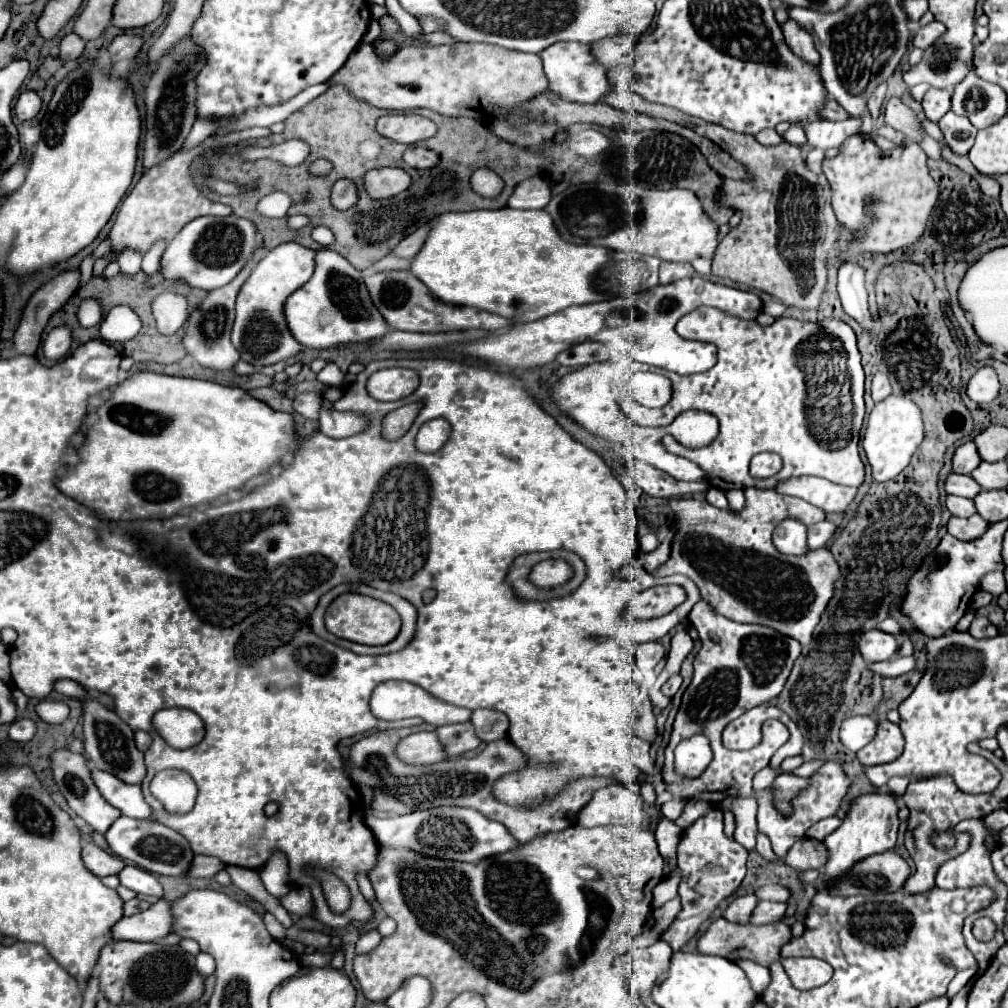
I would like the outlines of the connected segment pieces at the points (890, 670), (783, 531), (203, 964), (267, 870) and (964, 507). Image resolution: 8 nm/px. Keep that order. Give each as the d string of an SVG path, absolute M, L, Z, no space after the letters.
M893 657L885 663L873 663L871 669L875 673L881 673L883 677L899 677L903 673L909 673L915 669L915 657Z
M785 519L775 529L773 543L785 555L805 555L811 551L807 545L807 527L795 519Z
M199 953L199 955L195 957L195 969L197 969L203 977L213 975L213 971L215 971L215 961L213 961L213 957L209 957L207 953Z
M273 853L273 857L267 861L267 865L259 873L259 877L261 877L265 889L273 897L281 897L281 895L285 895L292 887L292 884L289 883L287 873L289 873L287 859L281 853Z
M947 495L947 501L945 501L947 509L955 515L955 517L971 517L975 515L975 505L971 499L963 499L963 497L955 497L955 495Z

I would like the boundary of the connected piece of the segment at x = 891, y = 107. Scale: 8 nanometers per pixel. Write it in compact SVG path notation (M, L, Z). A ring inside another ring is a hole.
M893 97L885 107L885 123L891 125L895 131L901 131L909 141L915 141L915 143L921 143L925 135L921 119L915 115L911 107L907 107L897 97Z

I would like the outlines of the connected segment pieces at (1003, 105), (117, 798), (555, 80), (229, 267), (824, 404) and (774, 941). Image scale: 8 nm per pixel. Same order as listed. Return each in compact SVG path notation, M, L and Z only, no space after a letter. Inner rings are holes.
M969 73L953 91L953 111L971 121L977 129L987 129L995 125L1007 113L1007 95L1005 91L989 81L979 79L975 73Z
M93 769L93 781L101 795L107 799L107 803L117 807L123 815L129 815L133 819L155 819L141 795L139 785L127 785L111 773L99 769Z
M573 41L553 43L541 53L543 69L549 79L549 91L557 93L561 99L577 101L577 103L589 103L589 101L601 101L607 93L613 91L613 85L607 79L607 69L595 59L591 53L591 45L581 45Z
M197 217L187 223L177 237L165 247L161 257L161 273L169 281L181 281L189 287L213 291L227 285L253 255L259 245L257 227L243 217Z
M697 307L697 311L687 313L675 326L675 331L683 338L698 340L717 345L719 349L719 361L711 371L699 373L699 375L675 375L667 371L655 371L663 373L673 381L673 399L663 409L629 409L625 411L627 417L639 426L662 427L671 424L675 417L687 409L703 409L713 413L719 419L719 435L717 441L709 447L689 451L683 449L671 435L665 435L661 439L661 445L667 453L687 457L695 461L699 467L705 469L709 479L713 479L715 488L722 491L732 489L745 489L745 487L757 487L757 489L775 489L781 481L791 477L823 477L833 483L843 483L851 487L859 487L865 481L865 465L859 457L859 435L865 419L865 373L861 367L861 353L857 349L857 339L853 329L835 319L835 323L829 325L815 325L809 321L797 321L789 317L775 319L773 325L759 325L753 319L739 319L733 315L723 313L721 309L713 307ZM811 407L819 407L819 433L817 433L817 419L813 419ZM771 451L777 453L783 459L783 469L769 479L751 479L749 475L749 461L753 455Z
M723 917L713 921L711 927L707 929L705 935L701 935L697 949L699 953L705 955L717 955L717 957L725 957L729 961L739 961L739 959L749 959L757 965L769 967L773 961L781 959L779 951L785 943L789 943L793 939L791 935L791 927L785 925L783 921L773 923L773 925L737 925L737 923L729 923Z

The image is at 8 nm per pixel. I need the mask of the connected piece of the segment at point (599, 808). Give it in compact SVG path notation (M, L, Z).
M613 783L599 789L589 805L579 813L581 827L597 825L625 825L643 829L645 827L645 805L643 801L621 783Z

